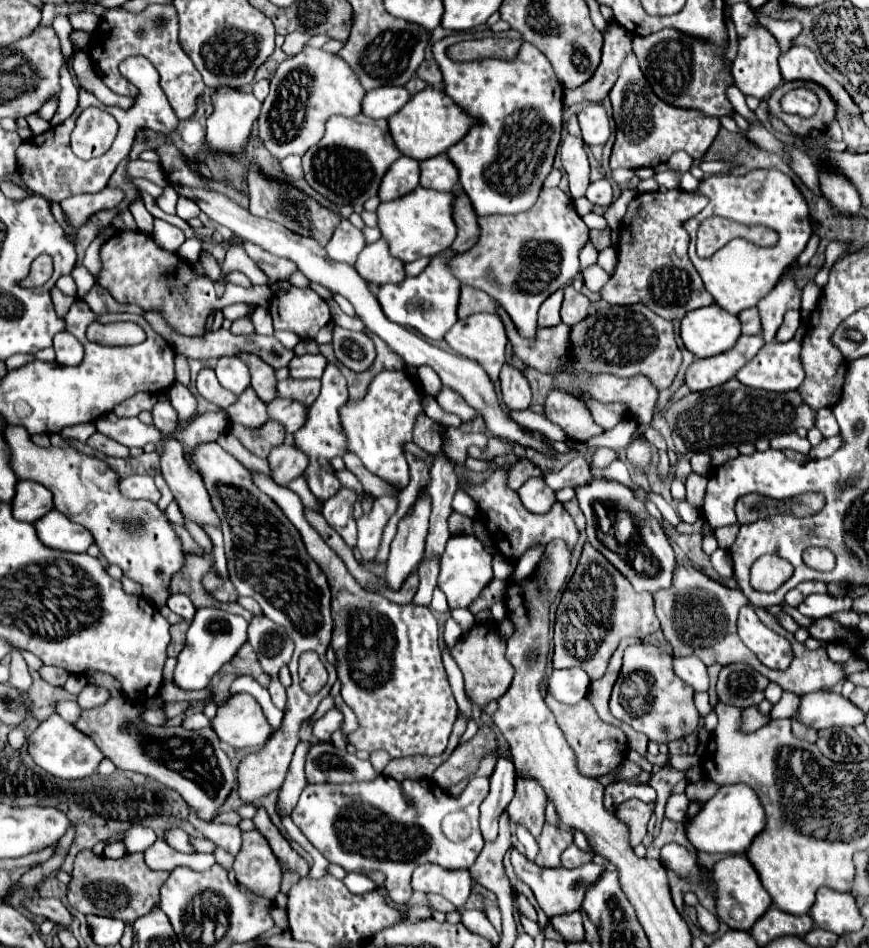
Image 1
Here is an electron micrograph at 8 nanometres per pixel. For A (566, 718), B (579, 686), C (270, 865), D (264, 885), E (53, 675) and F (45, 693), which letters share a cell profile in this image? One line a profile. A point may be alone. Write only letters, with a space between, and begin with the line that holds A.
A
B
C D
E
F

